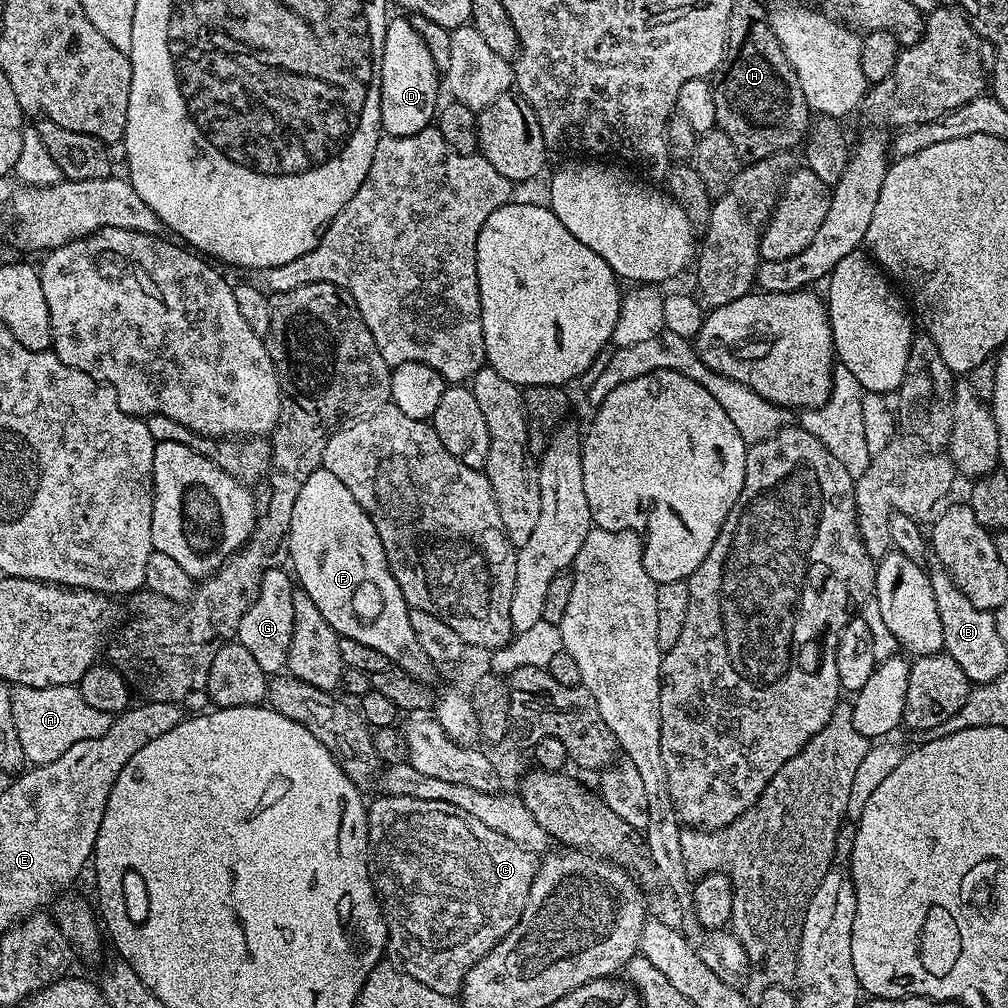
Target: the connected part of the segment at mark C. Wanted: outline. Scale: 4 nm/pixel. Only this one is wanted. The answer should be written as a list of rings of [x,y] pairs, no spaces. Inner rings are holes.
[[[377,795],[377,800],[367,805],[368,810],[368,875],[372,877],[372,888],[376,891],[376,898],[380,901],[380,909],[384,912],[384,921],[388,931],[388,947],[386,956],[396,967],[401,968],[410,978],[418,978],[422,986],[430,986],[430,990],[438,990],[438,994],[456,996],[463,989],[466,974],[471,970],[480,959],[522,918],[522,910],[526,910],[526,902],[530,894],[530,886],[536,877],[538,860],[531,852],[527,852],[518,842],[510,842],[498,830],[490,830],[478,818],[470,818],[466,810],[458,810],[458,806],[450,806],[450,802],[422,802],[418,798],[402,798],[401,796]]]

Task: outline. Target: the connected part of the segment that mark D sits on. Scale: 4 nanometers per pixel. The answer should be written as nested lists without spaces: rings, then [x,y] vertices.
[[[408,18],[389,19],[382,50],[380,71],[380,127],[389,136],[418,134],[433,123],[438,112],[436,99],[442,92],[442,73],[436,68],[430,49]]]

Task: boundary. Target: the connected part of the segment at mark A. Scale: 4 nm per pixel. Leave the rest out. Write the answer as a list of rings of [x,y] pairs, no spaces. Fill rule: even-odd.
[[[70,684],[53,688],[15,685],[12,688],[12,713],[14,726],[18,726],[18,738],[22,741],[25,761],[29,765],[54,762],[70,746],[81,745],[86,738],[98,738],[110,730],[113,717],[95,709],[80,696]]]

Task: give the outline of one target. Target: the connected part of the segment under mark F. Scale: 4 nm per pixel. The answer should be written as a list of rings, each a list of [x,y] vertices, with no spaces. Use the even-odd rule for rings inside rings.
[[[323,466],[306,478],[306,486],[302,486],[294,502],[288,555],[299,587],[318,606],[337,636],[374,646],[374,650],[386,654],[395,667],[414,679],[429,679],[434,665],[426,650],[418,646],[418,638],[414,638],[409,606],[388,565],[382,538],[378,538],[368,512],[354,502],[354,494]]]

